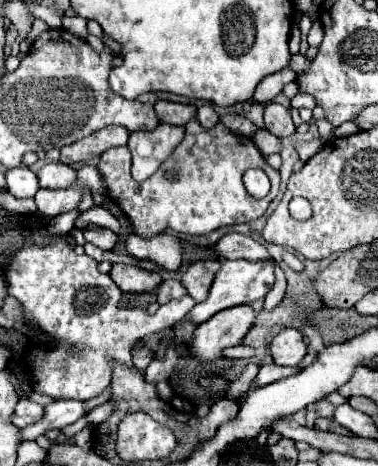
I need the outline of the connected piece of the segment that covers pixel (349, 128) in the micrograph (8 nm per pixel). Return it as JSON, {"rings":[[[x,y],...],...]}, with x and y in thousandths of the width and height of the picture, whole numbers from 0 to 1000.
{"rings":[[[934,260],[913,262],[897,273],[881,275],[881,290],[886,296],[926,292],[947,283],[952,283],[952,277]]]}

